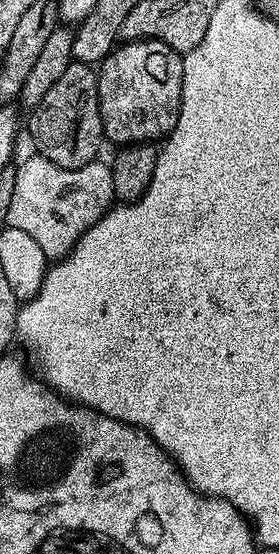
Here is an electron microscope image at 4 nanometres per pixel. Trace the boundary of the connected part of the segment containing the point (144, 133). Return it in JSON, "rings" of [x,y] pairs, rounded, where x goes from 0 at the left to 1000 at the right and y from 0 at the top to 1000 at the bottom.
{"rings":[[[484,72],[409,87],[348,130],[373,251],[416,264],[588,255],[642,213],[659,117],[652,96],[566,72]]]}

